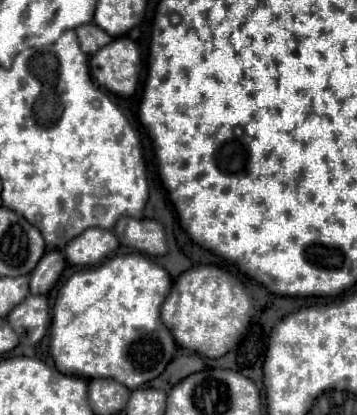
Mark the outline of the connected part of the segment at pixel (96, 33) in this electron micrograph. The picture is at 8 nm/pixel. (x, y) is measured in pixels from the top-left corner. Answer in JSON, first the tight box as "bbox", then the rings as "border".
{"bbox":[76,22,112,54],"border":[[[92,22],[90,24],[84,24],[84,26],[78,26],[76,28],[76,34],[78,34],[78,40],[80,40],[80,46],[86,54],[94,54],[98,48],[106,46],[112,38],[98,26],[94,26]]]}

